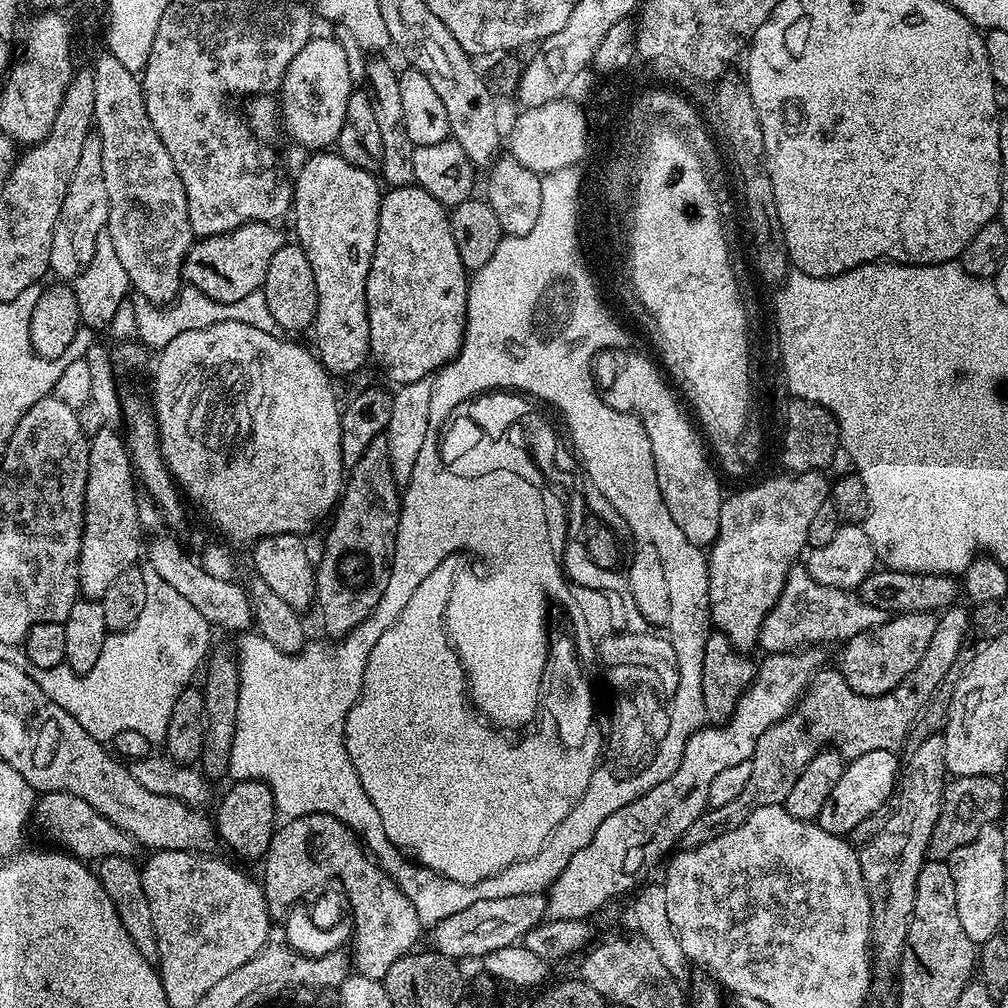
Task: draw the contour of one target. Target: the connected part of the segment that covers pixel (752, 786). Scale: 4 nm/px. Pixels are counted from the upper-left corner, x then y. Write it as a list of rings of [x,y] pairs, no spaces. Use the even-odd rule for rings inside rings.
[[[960,607],[945,608],[937,615],[934,638],[930,638],[930,646],[926,650],[922,662],[902,682],[898,682],[898,686],[893,692],[887,692],[881,696],[863,696],[848,685],[846,678],[838,670],[817,671],[809,679],[808,687],[805,688],[803,696],[797,700],[795,708],[787,716],[781,718],[777,724],[770,726],[770,730],[766,730],[766,734],[762,734],[762,738],[758,738],[751,758],[750,778],[746,781],[746,787],[742,789],[742,794],[738,794],[738,798],[733,798],[731,802],[726,802],[723,806],[705,808],[694,822],[694,826],[690,826],[690,830],[686,830],[682,841],[683,847],[696,848],[699,844],[710,842],[714,838],[742,826],[742,822],[746,822],[746,818],[750,818],[750,814],[754,814],[754,810],[758,810],[762,806],[783,805],[786,794],[790,794],[790,790],[794,790],[794,782],[798,782],[798,774],[802,774],[802,770],[806,770],[806,762],[810,762],[810,758],[814,758],[814,754],[818,754],[823,748],[835,748],[836,751],[844,755],[845,761],[858,758],[862,754],[870,754],[870,750],[899,749],[898,746],[907,738],[912,723],[921,719],[922,713],[939,693],[936,691],[939,690],[940,683],[947,678],[948,671],[955,666],[956,659],[959,658],[960,651],[964,648],[964,639],[967,638],[968,632],[973,631],[969,609]]]

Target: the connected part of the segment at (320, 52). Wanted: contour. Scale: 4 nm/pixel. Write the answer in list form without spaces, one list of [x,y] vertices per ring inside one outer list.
[[[317,35],[306,42],[294,62],[286,70],[278,89],[279,119],[282,128],[308,150],[328,150],[333,147],[346,118],[346,102],[354,91],[346,54],[339,39]]]

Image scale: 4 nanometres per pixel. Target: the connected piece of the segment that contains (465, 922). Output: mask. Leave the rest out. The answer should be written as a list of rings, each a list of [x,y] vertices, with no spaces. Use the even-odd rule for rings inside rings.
[[[545,893],[513,894],[511,898],[486,898],[482,902],[474,902],[464,910],[458,910],[450,921],[452,927],[452,949],[450,955],[457,962],[464,962],[467,956],[483,958],[491,951],[503,947],[511,949],[513,943],[523,941],[524,935],[534,926],[546,919],[549,911],[548,897]]]

